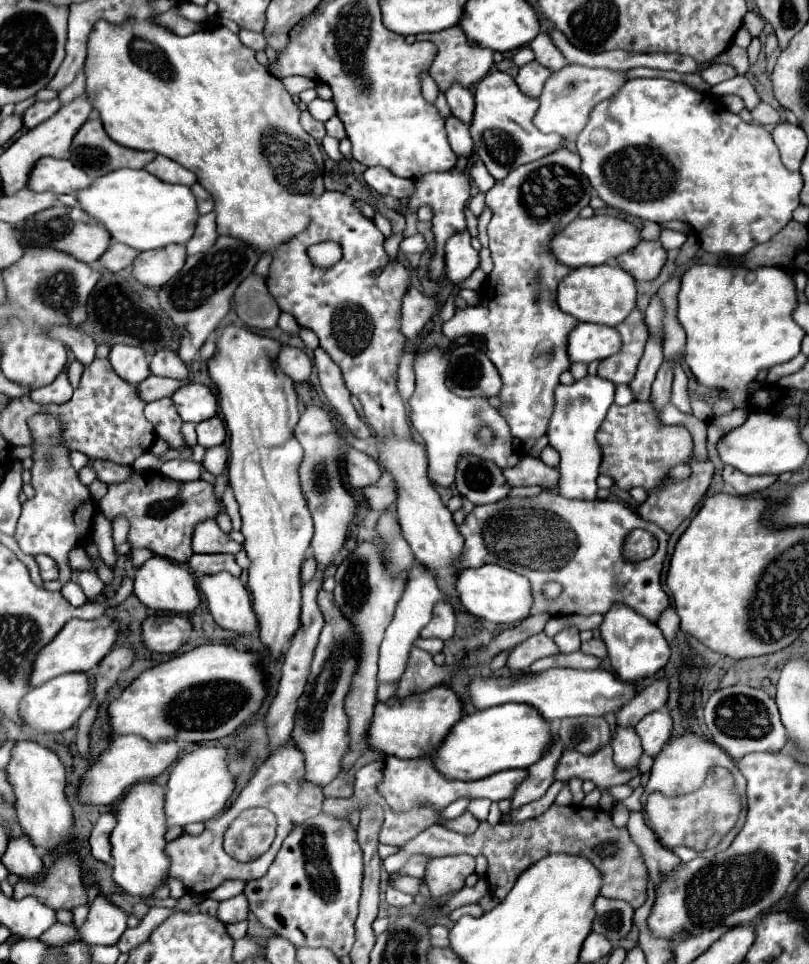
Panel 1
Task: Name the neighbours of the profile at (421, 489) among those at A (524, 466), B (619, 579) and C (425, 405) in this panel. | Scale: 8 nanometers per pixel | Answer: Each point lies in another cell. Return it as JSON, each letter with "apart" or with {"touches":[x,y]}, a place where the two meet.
{"A":"apart","B":{"touches":[462,546]},"C":{"touches":[427,460]}}

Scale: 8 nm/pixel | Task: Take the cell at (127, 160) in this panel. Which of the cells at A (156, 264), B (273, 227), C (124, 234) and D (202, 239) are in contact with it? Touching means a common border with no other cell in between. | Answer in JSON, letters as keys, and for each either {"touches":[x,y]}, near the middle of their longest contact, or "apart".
{"A":"apart","B":{"touches":[118,142]},"C":{"touches":[119,168]},"D":"apart"}

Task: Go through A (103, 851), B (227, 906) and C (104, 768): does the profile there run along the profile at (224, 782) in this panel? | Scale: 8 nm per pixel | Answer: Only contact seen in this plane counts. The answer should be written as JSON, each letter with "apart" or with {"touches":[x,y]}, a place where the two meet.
{"A":"apart","B":"apart","C":{"touches":[177,759]}}

